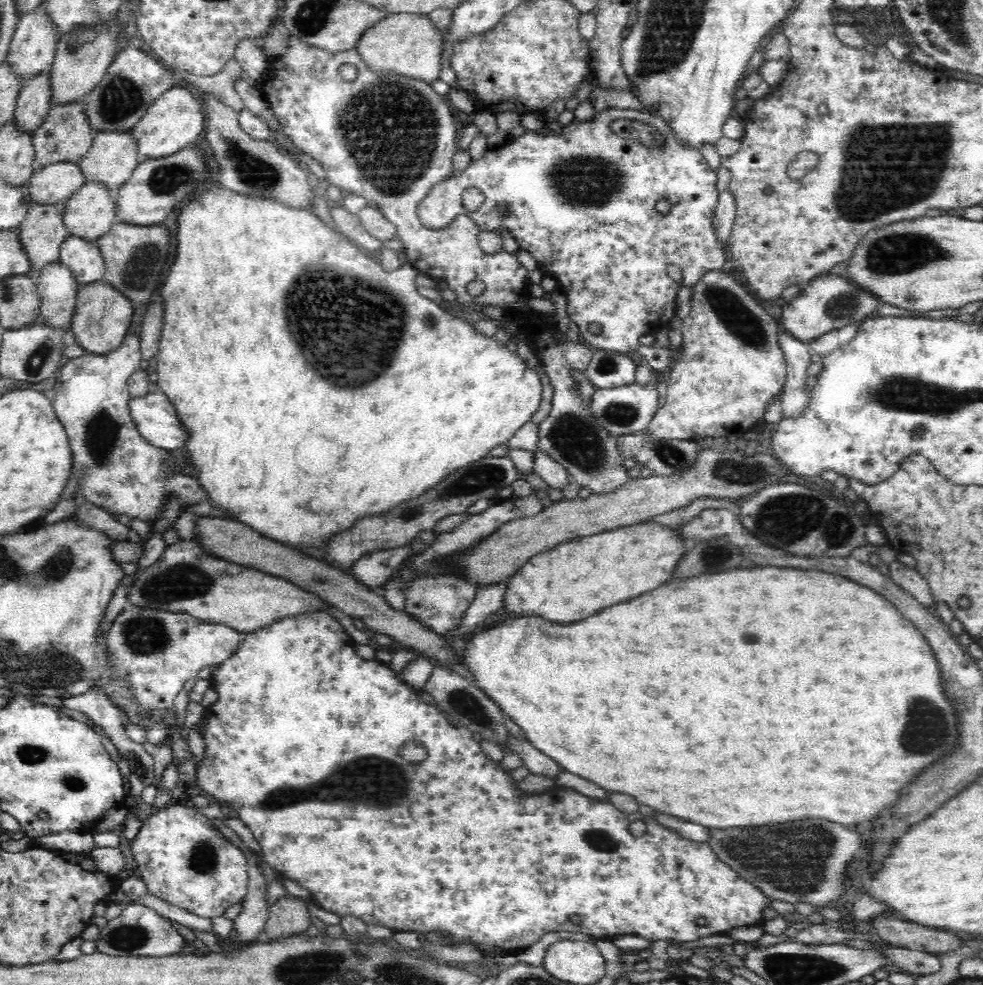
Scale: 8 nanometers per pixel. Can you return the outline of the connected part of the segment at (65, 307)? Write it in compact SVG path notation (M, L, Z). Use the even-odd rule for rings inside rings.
M56 262L32 277L41 296L41 321L52 328L68 328L80 284L62 263Z

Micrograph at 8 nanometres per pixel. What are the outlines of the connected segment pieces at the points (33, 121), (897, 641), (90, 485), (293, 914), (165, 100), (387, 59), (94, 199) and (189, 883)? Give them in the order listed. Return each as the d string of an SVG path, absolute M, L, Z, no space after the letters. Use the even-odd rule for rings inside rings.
M45 71L37 79L22 84L12 123L21 134L32 134L51 108L49 71Z
M734 568L722 574L714 574L714 576L698 576L698 578L690 578L690 580L672 580L666 586L660 586L652 592L646 592L630 602L620 602L616 606L604 608L602 612L580 620L580 622L572 622L572 624L554 624L548 622L540 616L522 616L522 618L510 618L502 624L498 624L496 628L484 630L480 634L474 634L472 640L466 646L466 652L462 654L464 664L468 668L467 675L477 686L489 696L501 711L512 719L512 722L522 728L523 736L532 743L534 748L543 752L550 759L554 759L565 771L578 774L594 784L598 784L610 792L620 792L620 794L628 794L634 796L640 804L646 804L658 812L670 814L670 816L678 816L684 820L690 820L694 824L700 826L708 826L708 828L730 828L730 826L758 826L758 824L766 824L766 822L786 822L786 820L796 820L796 818L828 818L832 822L838 824L858 824L862 820L870 820L872 816L876 816L876 812L880 812L880 808L884 808L884 804L892 804L892 800L896 800L896 792L900 788L904 788L904 784L908 784L908 780L912 780L912 776L916 776L916 772L920 772L920 768L930 766L932 762L940 760L948 748L952 748L952 744L956 744L956 728L957 715L952 716L952 708L948 704L948 699L944 698L944 691L941 684L940 667L937 666L937 660L933 656L932 649L925 641L925 636L916 628L916 625L904 618L904 615L888 602L882 595L878 594L871 588L864 588L864 585L857 582L850 582L842 576L833 575L827 572L814 572L814 570L796 570L796 568Z
M130 332L115 351L103 355L92 355L85 352L80 358L64 361L56 375L56 396L52 404L58 421L64 426L72 452L76 456L74 478L80 480L78 492L86 500L103 508L110 515L126 514L130 518L139 518L144 522L156 522L158 512L168 502L170 496L178 498L180 504L202 504L206 502L207 490L200 482L190 476L180 476L164 466L170 456L165 449L157 448L140 435L135 421L128 408L131 396L128 392L128 379L140 368L140 338Z
M288 893L287 896L281 897L269 910L262 939L278 940L278 938L299 935L312 926L306 902L302 902L292 894Z
M174 86L148 107L130 134L137 143L137 154L142 160L163 159L195 143L203 130L204 113L196 96L185 87Z
M412 13L389 14L364 32L356 44L359 55L372 70L396 72L426 83L439 80L442 67L443 33L430 21L428 15Z
M85 182L64 205L64 226L69 234L89 242L96 242L120 223L116 202L101 183Z
M173 804L148 815L133 837L130 850L148 893L196 916L210 919L223 916L232 905L244 901L249 891L248 859L243 849L232 844L208 816L186 805Z

